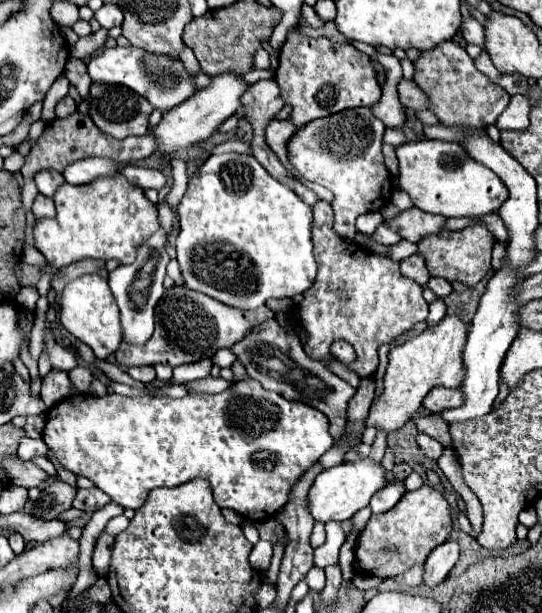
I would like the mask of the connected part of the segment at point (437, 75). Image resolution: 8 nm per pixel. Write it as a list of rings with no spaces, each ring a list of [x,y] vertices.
[[[454,41],[440,43],[430,51],[422,51],[414,61],[414,77],[412,81],[426,91],[430,99],[430,111],[440,119],[442,125],[472,125],[472,127],[488,127],[496,123],[498,115],[508,107],[510,95],[494,85],[486,75],[482,75],[470,55]]]

